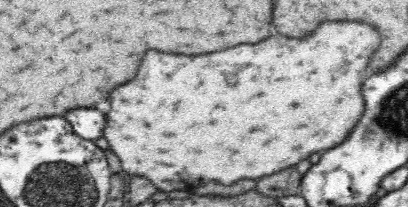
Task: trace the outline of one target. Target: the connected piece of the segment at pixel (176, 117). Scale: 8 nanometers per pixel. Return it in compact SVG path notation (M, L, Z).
M324 21L318 27L318 33L312 33L306 39L286 39L286 37L274 39L274 37L270 37L258 45L236 45L232 49L212 53L208 57L204 57L204 55L188 57L188 55L174 55L174 53L162 53L162 51L148 51L140 63L136 77L130 83L120 85L118 89L112 91L110 111L106 113L104 139L108 141L110 151L114 151L114 155L122 161L123 171L126 171L128 175L142 175L142 177L150 179L162 191L198 187L208 181L220 181L224 185L230 185L238 179L258 179L258 177L278 173L290 165L296 165L302 159L308 159L316 151L330 149L330 147L342 143L348 137L348 131L356 125L356 121L360 119L360 115L364 111L364 99L362 99L362 91L360 91L362 79L360 77L368 65L370 55L378 49L378 45L380 45L380 35L372 27L368 27L366 23Z

